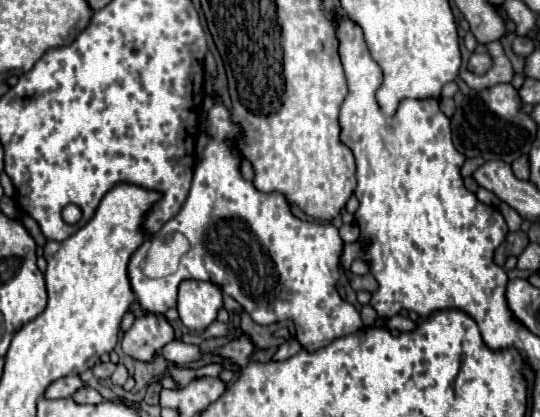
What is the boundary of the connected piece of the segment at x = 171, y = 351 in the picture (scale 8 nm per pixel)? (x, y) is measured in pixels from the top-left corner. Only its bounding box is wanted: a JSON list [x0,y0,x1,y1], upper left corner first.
[162,341,202,363]

